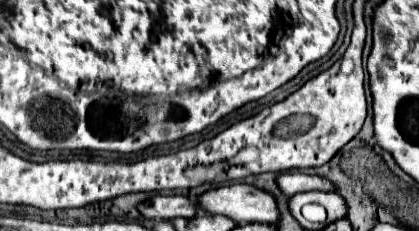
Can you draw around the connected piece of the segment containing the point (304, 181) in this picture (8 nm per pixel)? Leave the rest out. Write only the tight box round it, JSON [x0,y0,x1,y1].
[277,172,337,196]

